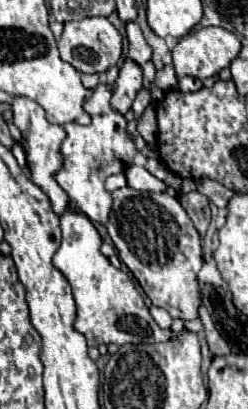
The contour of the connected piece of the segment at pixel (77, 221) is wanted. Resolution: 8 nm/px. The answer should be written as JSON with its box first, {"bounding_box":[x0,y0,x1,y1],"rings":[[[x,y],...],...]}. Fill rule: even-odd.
{"bounding_box":[52,210,172,346],"rings":[[[66,210],[62,214],[60,226],[62,226],[62,244],[52,258],[52,264],[64,274],[64,278],[72,286],[78,308],[74,330],[86,336],[88,346],[168,342],[172,338],[172,332],[162,330],[152,320],[144,304],[144,298],[130,280],[130,276],[114,268],[110,260],[100,252],[102,238],[96,226],[82,212],[74,212],[74,210]]]}

